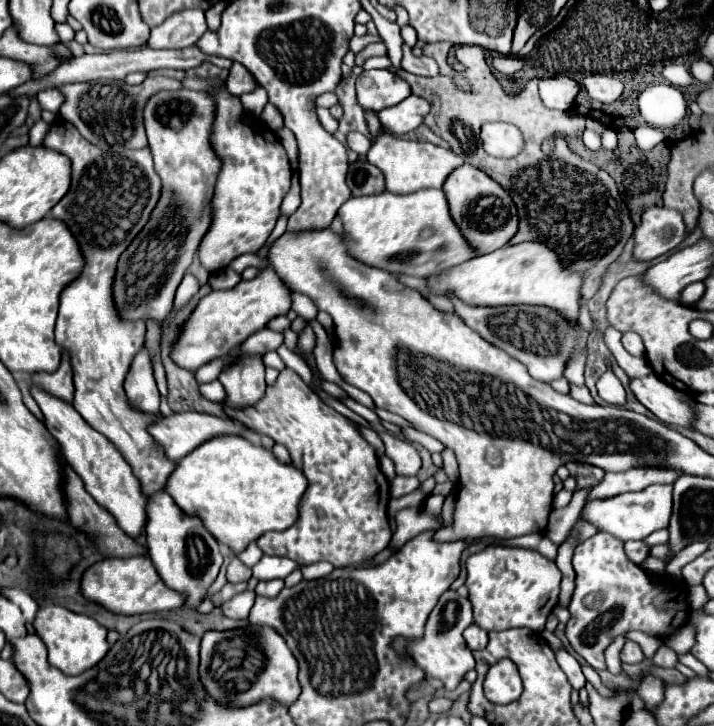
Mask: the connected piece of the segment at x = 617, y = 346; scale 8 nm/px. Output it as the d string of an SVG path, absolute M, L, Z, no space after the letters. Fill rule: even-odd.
M612 328L606 330L606 344L608 344L612 356L616 358L616 362L620 364L620 368L622 368L632 380L634 380L634 378L644 378L644 376L652 374L652 366L648 364L648 360L646 360L646 358L634 358L634 356L630 356L630 354L624 350L620 338L622 338L622 336L612 336Z

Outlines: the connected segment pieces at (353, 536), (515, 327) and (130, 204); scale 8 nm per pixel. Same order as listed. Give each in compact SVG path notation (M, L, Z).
M286 367L279 373L278 382L274 386L268 386L266 396L258 404L246 408L230 408L228 416L244 422L246 426L250 426L260 434L274 438L278 444L284 444L292 456L292 464L296 464L296 468L300 468L308 478L308 490L302 498L304 502L300 506L298 522L284 532L262 534L256 540L262 552L272 556L292 558L300 566L326 560L334 564L334 568L346 568L346 566L360 566L372 560L378 552L382 552L390 544L392 530L388 526L388 512L386 512L390 500L390 482L384 478L382 470L378 468L380 464L376 450L360 436L354 422L332 410L300 380L296 372Z
M448 292L446 296L452 300L456 314L472 330L476 330L486 342L492 342L494 346L506 350L510 356L526 364L528 372L536 380L552 382L560 378L566 362L570 360L572 350L576 352L586 346L588 334L580 326L572 328L562 316L554 314L548 308L542 308L542 306L496 306L496 308L494 306L468 306L460 302L460 298L456 298L452 292Z
M66 120L52 126L44 138L44 146L62 152L72 160L70 192L52 208L50 216L68 224L86 258L80 278L66 286L60 296L60 312L56 320L56 342L72 356L76 386L72 406L94 430L110 438L132 466L142 484L142 494L152 496L164 488L176 462L168 460L162 446L148 434L148 426L158 420L158 414L136 410L124 394L124 374L144 344L146 324L142 320L122 322L118 318L112 302L112 282L120 254L148 222L150 212L160 198L160 178L154 172L148 148L124 150L120 154L102 152L84 140Z

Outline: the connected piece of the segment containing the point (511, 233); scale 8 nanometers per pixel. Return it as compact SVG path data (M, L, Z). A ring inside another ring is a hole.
M464 164L456 172L452 172L446 182L444 182L444 192L446 200L450 204L450 214L466 240L480 252L492 252L502 246L506 246L514 236L516 236L516 226L518 226L518 210L516 204L512 202L510 194L494 182L488 174L482 170Z

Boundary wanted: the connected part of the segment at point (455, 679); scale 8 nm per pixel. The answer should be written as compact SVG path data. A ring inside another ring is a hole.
M446 590L436 608L430 612L426 630L424 630L424 638L416 640L416 642L408 642L406 652L416 660L416 664L432 678L438 678L444 682L446 690L454 690L462 676L474 668L474 656L470 652L470 648L466 646L466 640L462 638L462 632L472 624L472 606L468 598L462 598L458 592L454 590Z

